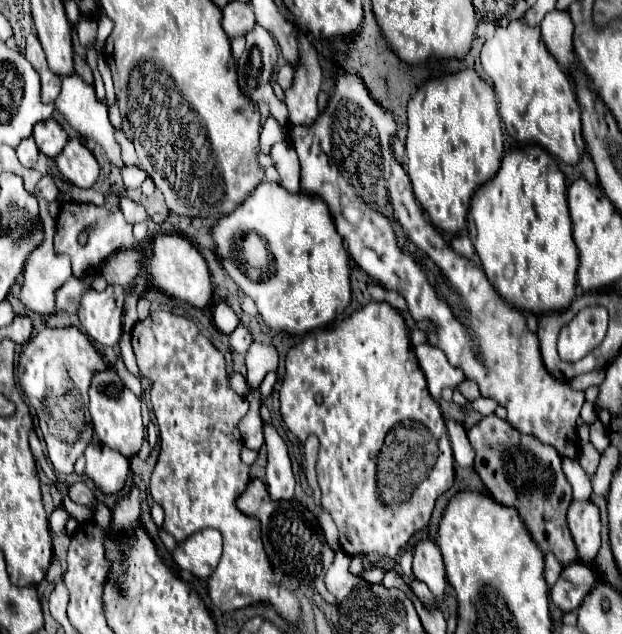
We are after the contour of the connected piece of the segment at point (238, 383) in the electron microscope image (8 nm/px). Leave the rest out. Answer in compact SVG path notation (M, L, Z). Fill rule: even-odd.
M230 374L230 384L232 384L232 388L240 394L240 396L248 396L248 392L250 392L250 388L248 388L248 382L246 382L246 378L242 374Z

